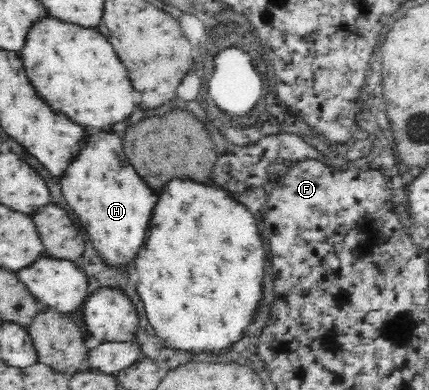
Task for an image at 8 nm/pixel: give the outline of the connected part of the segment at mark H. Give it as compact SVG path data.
M115 134L101 136L103 138L89 138L87 150L81 152L75 164L71 164L67 176L61 182L61 190L99 258L109 266L125 268L139 256L139 250L145 246L153 218L151 214L157 206L157 196L129 166L125 154L121 154L121 138Z

